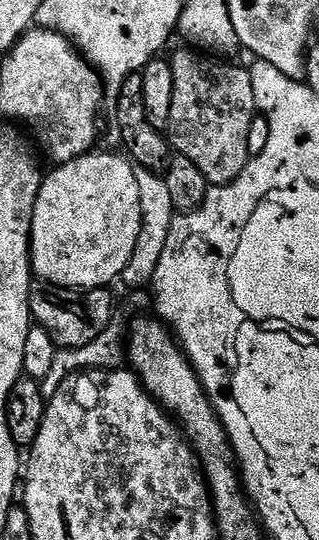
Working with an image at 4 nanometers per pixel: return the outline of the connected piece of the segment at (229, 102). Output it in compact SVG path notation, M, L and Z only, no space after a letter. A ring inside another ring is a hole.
M183 48L170 57L174 71L174 104L170 107L170 123L166 133L170 138L171 148L179 156L190 159L190 163L194 163L194 167L198 167L198 171L206 175L209 186L229 185L231 181L238 179L238 175L242 175L253 156L250 151L250 127L258 116L258 110L254 99L252 74L247 68L224 65L228 63L213 59L203 52Z

